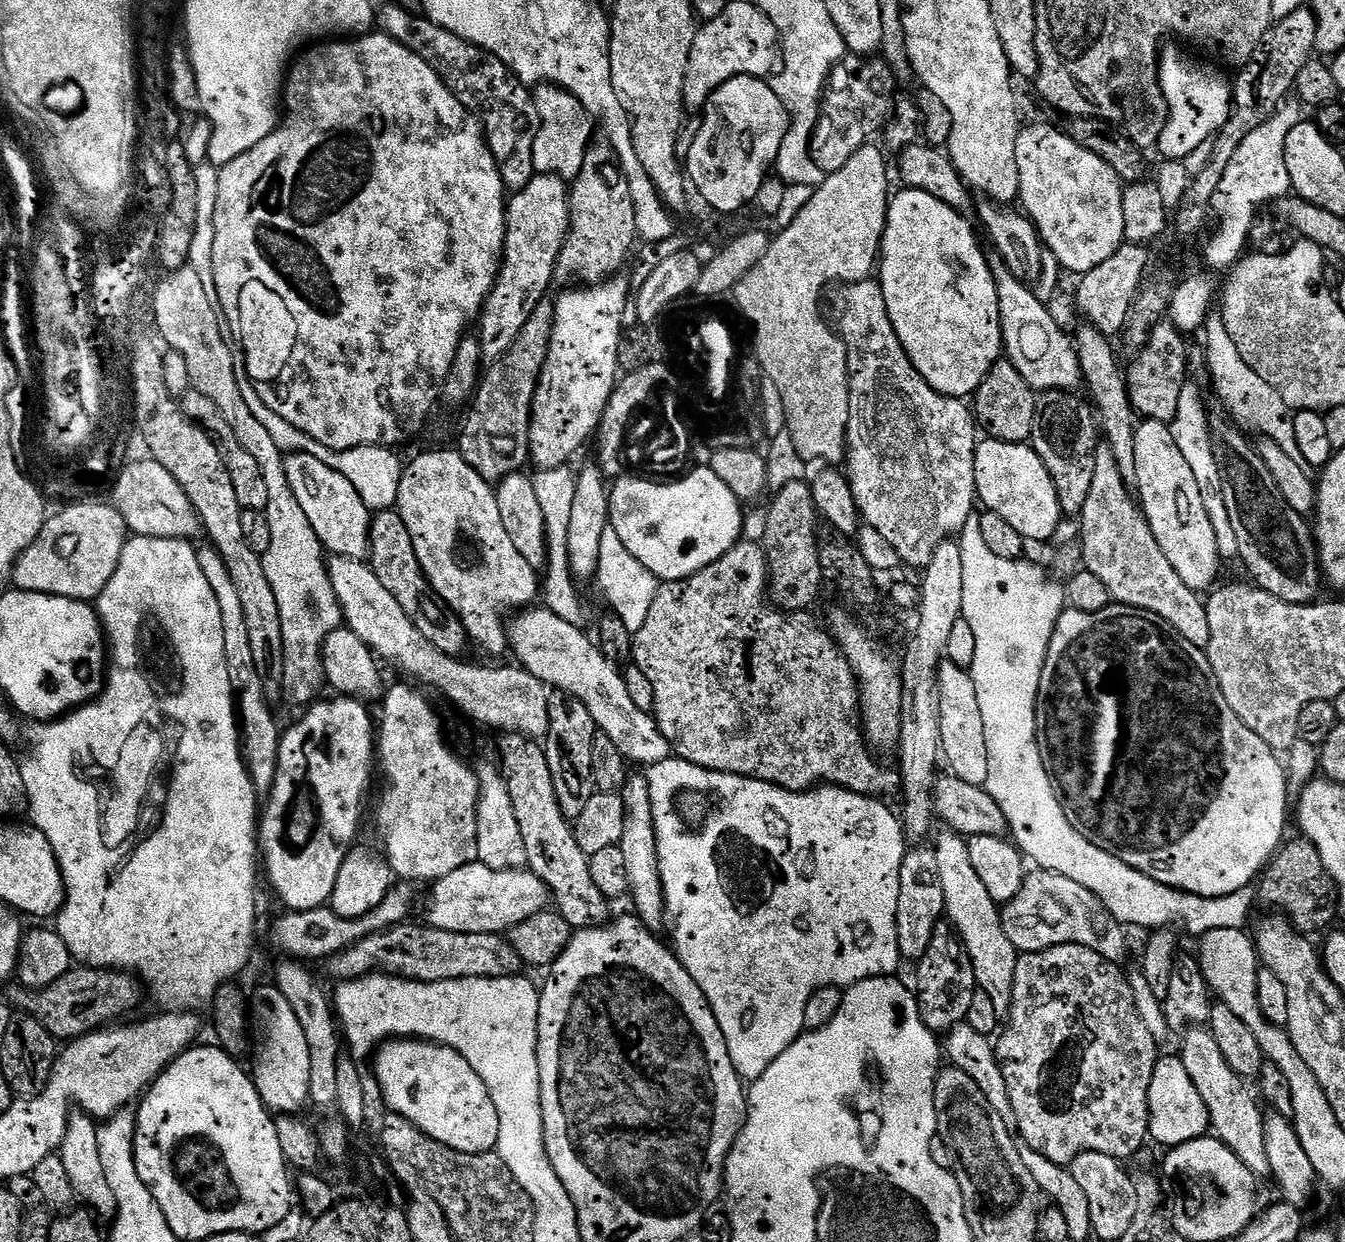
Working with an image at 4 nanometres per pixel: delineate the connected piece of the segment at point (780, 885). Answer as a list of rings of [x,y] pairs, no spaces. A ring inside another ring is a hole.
[[[669,758],[651,765],[647,769],[648,785],[650,786],[650,802],[654,806],[654,830],[656,831],[656,841],[658,842],[658,866],[662,874],[662,886],[664,887],[664,910],[667,919],[672,924],[672,940],[671,947],[676,953],[676,957],[682,962],[682,966],[690,974],[690,978],[694,978],[694,982],[698,982],[698,986],[702,990],[702,994],[706,998],[706,1002],[710,1006],[710,1010],[714,1014],[714,1018],[718,1018],[718,1026],[722,1030],[722,1038],[726,1038],[726,1050],[730,1050],[730,1062],[734,1062],[734,1070],[745,1082],[757,1080],[758,1077],[766,1070],[766,1066],[770,1066],[770,1062],[774,1062],[774,1058],[778,1058],[778,1054],[782,1054],[787,1048],[795,1042],[800,1036],[803,1036],[806,1029],[804,1027],[804,1019],[806,1018],[806,1002],[810,1002],[810,998],[818,991],[819,988],[825,988],[831,984],[835,988],[847,990],[853,984],[869,980],[875,976],[891,977],[902,965],[902,957],[900,947],[898,946],[898,890],[900,889],[900,875],[902,874],[902,862],[904,861],[904,853],[906,851],[906,837],[904,835],[904,826],[899,815],[896,816],[887,808],[883,799],[874,796],[863,796],[857,792],[852,792],[849,788],[837,788],[835,786],[817,786],[807,792],[791,792],[786,788],[779,788],[776,784],[770,782],[762,782],[754,778],[746,778],[745,776],[735,776],[734,774],[726,774],[725,772],[715,772],[714,770],[706,770],[702,766],[694,766],[690,762],[679,758]],[[679,792],[709,792],[710,795],[716,796],[716,809],[709,814],[701,826],[700,832],[691,832],[684,825],[684,816],[676,809],[676,795]]]

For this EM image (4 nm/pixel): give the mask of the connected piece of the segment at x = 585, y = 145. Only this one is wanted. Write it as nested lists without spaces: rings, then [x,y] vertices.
[[[554,84],[535,85],[534,95],[540,119],[538,138],[534,138],[536,171],[542,176],[559,176],[565,182],[575,181],[594,140],[592,115],[586,110],[586,106],[582,106],[582,102],[578,102],[578,98],[574,98],[574,94]]]

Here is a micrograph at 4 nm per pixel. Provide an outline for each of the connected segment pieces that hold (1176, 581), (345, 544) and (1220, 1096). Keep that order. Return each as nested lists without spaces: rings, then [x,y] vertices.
[[[1106,446],[1096,449],[1094,482],[1090,482],[1090,494],[1086,498],[1086,506],[1082,506],[1078,523],[1084,527],[1080,532],[1080,544],[1078,543],[1082,551],[1083,567],[1102,578],[1102,583],[1106,585],[1106,590],[1110,590],[1115,603],[1150,610],[1158,614],[1158,618],[1170,622],[1170,626],[1174,626],[1174,630],[1178,630],[1178,634],[1182,634],[1186,642],[1207,649],[1210,642],[1210,622],[1206,622],[1205,601],[1194,590],[1190,590],[1190,586],[1186,586],[1182,578],[1178,578],[1178,570],[1174,570],[1166,554],[1162,554],[1162,546],[1158,546],[1158,538],[1154,538],[1150,530],[1150,522],[1144,517],[1144,509],[1140,507],[1129,481],[1122,478],[1122,470],[1118,470],[1118,462]]]
[[[311,451],[295,452],[285,459],[284,469],[294,490],[294,498],[298,498],[298,506],[302,506],[310,526],[314,526],[314,534],[318,534],[320,543],[332,556],[364,560],[370,552],[373,513],[364,505],[358,490],[354,490],[350,478],[326,466],[324,460],[314,458]]]
[[[1189,1027],[1183,1036],[1178,1055],[1186,1066],[1186,1074],[1190,1074],[1190,1082],[1198,1086],[1198,1094],[1202,1094],[1202,1102],[1206,1102],[1208,1120],[1215,1139],[1223,1142],[1257,1178],[1271,1177],[1272,1166],[1267,1157],[1264,1129],[1266,1116],[1260,1113],[1261,1101],[1254,1092],[1252,1097],[1251,1090],[1244,1085],[1247,1084],[1245,1077],[1230,1070],[1230,1062],[1226,1062],[1218,1042],[1214,1042],[1214,1034],[1207,1027]]]

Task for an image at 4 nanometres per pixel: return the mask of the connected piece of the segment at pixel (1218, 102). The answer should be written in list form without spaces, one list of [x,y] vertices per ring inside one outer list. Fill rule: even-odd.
[[[1165,47],[1160,54],[1160,85],[1162,94],[1168,103],[1168,121],[1160,135],[1158,152],[1164,155],[1165,161],[1184,161],[1202,142],[1212,140],[1216,133],[1226,126],[1226,122],[1232,113],[1232,84],[1224,81],[1212,68],[1207,68],[1204,64],[1199,64],[1196,60],[1191,60],[1180,48]]]

